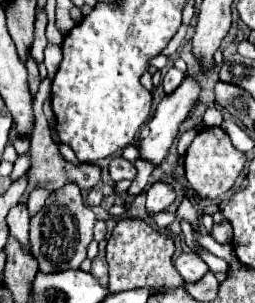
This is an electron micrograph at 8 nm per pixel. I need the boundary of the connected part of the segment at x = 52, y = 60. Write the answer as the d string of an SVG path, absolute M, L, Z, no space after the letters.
M48 44L46 50L44 50L44 66L48 70L48 80L52 80L56 76L56 70L58 70L58 64L62 62L62 50L60 46L56 44Z

